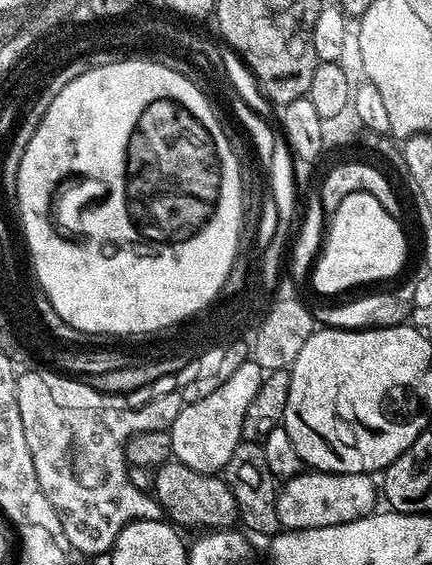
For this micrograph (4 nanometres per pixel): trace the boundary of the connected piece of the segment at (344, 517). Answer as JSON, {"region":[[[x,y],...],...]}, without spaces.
{"region":[[[301,471],[279,486],[276,502],[278,519],[285,530],[334,527],[354,523],[354,519],[368,517],[377,508],[378,481],[371,473],[322,473]]]}

